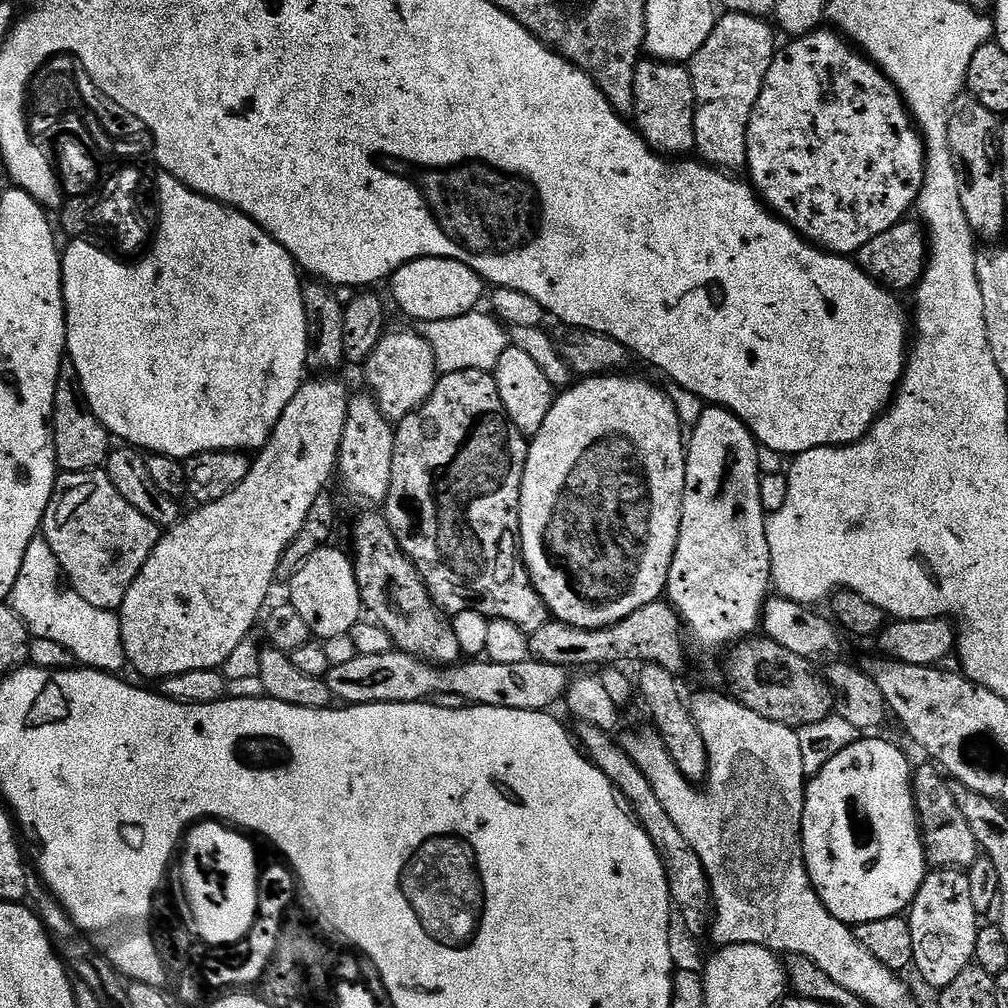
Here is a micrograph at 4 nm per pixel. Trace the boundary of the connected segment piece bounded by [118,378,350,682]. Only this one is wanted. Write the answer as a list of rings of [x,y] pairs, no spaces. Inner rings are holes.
[[[305,379],[304,383],[300,385],[298,394],[294,394],[294,398],[288,399],[288,403],[279,413],[272,429],[272,439],[269,440],[265,448],[259,449],[260,457],[255,457],[250,474],[246,474],[244,481],[233,492],[226,494],[226,498],[213,504],[197,507],[195,509],[197,512],[192,512],[189,516],[187,513],[180,523],[173,524],[161,535],[158,546],[150,554],[146,566],[142,566],[138,578],[134,578],[134,582],[118,610],[124,653],[128,655],[128,664],[131,667],[136,667],[142,675],[149,676],[156,682],[163,682],[167,676],[190,674],[190,670],[210,670],[211,668],[220,670],[223,669],[226,658],[230,658],[230,654],[234,654],[234,650],[238,650],[240,643],[253,635],[252,627],[255,626],[256,619],[259,618],[260,611],[263,610],[264,603],[267,602],[268,595],[272,592],[272,584],[277,583],[276,571],[280,565],[282,554],[292,545],[294,538],[302,530],[302,526],[306,522],[306,514],[310,514],[314,502],[318,497],[325,495],[327,488],[324,487],[331,482],[332,475],[334,477],[337,475],[340,443],[344,438],[348,421],[349,399],[350,391],[348,392],[347,386],[340,380]]]

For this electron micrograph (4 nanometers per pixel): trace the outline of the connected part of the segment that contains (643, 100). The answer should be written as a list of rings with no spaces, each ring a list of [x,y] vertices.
[[[641,59],[634,74],[634,119],[649,148],[668,158],[682,158],[696,147],[696,95],[692,73],[683,63]]]

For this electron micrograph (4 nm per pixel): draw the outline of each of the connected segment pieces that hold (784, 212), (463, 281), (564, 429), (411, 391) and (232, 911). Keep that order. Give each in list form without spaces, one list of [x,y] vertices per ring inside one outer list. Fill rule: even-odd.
[[[817,30],[808,33],[807,36],[793,39],[788,43],[792,44],[786,45],[785,48],[783,45],[782,50],[777,51],[774,62],[766,74],[766,82],[764,83],[762,94],[754,106],[754,114],[750,120],[750,126],[748,127],[748,163],[746,165],[746,172],[752,175],[752,177],[750,177],[750,183],[752,187],[756,189],[761,201],[763,201],[771,211],[775,212],[781,220],[786,221],[793,230],[799,232],[809,244],[814,244],[817,248],[823,248],[826,252],[834,252],[837,256],[851,257],[853,254],[859,252],[862,246],[866,246],[866,242],[870,242],[870,238],[878,238],[878,234],[882,234],[886,230],[893,228],[896,224],[901,223],[901,221],[907,217],[904,215],[906,215],[908,211],[911,213],[913,209],[915,209],[916,201],[920,199],[920,191],[924,185],[924,174],[926,171],[926,145],[924,143],[924,137],[920,129],[916,127],[912,119],[912,114],[908,111],[907,104],[904,103],[903,98],[900,96],[900,91],[888,81],[887,74],[885,74],[877,64],[872,63],[863,52],[853,47],[847,39],[841,38],[832,30]]]
[[[423,256],[417,260],[412,260],[409,264],[403,264],[400,269],[390,278],[392,284],[392,296],[396,299],[396,304],[412,320],[427,322],[430,320],[449,320],[458,318],[467,312],[477,311],[480,299],[484,296],[485,281],[480,279],[480,275],[470,266],[466,266],[457,260],[450,258],[438,258],[437,256]]]
[[[605,374],[599,378],[581,379],[575,386],[555,397],[546,422],[542,422],[528,445],[528,461],[520,491],[520,550],[524,566],[532,577],[536,593],[544,599],[549,613],[559,623],[578,628],[606,628],[622,622],[628,615],[659,601],[668,587],[668,571],[680,537],[680,519],[684,509],[686,486],[686,432],[680,429],[676,404],[656,384],[648,380],[631,380],[628,374]]]
[[[389,331],[385,335],[380,345],[376,347],[376,353],[366,361],[366,368],[376,372],[376,377],[372,380],[373,389],[371,388],[371,391],[374,393],[385,416],[403,418],[409,412],[415,412],[416,409],[428,403],[438,379],[437,369],[433,367],[435,362],[434,350],[419,331]],[[416,364],[424,365],[421,368],[416,368]]]
[[[200,812],[200,816],[188,820],[188,824],[180,828],[176,844],[188,844],[188,864],[184,864],[184,872],[176,872],[176,888],[184,888],[184,884],[188,884],[188,900],[192,900],[192,912],[196,912],[200,932],[204,932],[208,940],[236,940],[248,924],[254,923],[252,904],[256,904],[256,876],[264,876],[268,868],[264,868],[264,864],[252,864],[252,848],[248,848],[244,840],[236,840],[236,836],[228,836],[228,832],[212,828],[212,812]]]

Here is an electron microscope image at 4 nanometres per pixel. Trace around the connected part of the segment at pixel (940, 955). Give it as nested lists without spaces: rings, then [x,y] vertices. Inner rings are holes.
[[[932,870],[927,873],[924,885],[920,888],[920,893],[910,905],[910,913],[907,917],[907,922],[912,928],[912,937],[914,938],[914,968],[915,971],[920,971],[920,976],[935,990],[942,990],[946,986],[950,986],[950,982],[954,982],[954,978],[958,978],[958,974],[962,974],[962,970],[966,970],[975,961],[976,958],[976,943],[978,942],[978,934],[982,927],[981,917],[974,910],[974,898],[970,898],[970,882],[967,875],[960,870]]]

